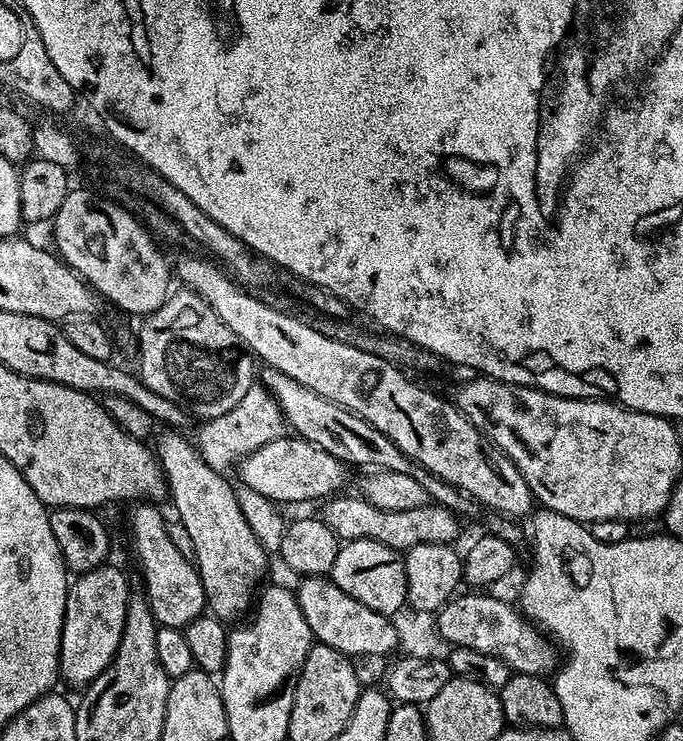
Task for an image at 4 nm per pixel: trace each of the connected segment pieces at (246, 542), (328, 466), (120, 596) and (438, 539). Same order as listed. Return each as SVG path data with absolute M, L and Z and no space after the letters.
M176 430L167 434L160 440L158 463L168 483L168 496L176 507L176 516L192 543L191 555L202 582L207 611L221 622L247 617L265 583L269 553L254 538L254 530L250 530L250 522L246 522L236 501L237 491L204 461L189 437L187 440Z
M285 434L274 442L266 442L266 446L244 457L238 465L239 472L239 483L243 487L258 490L258 494L276 501L277 505L285 506L284 504L304 504L307 500L324 502L343 493L350 468L334 458L334 454L326 454L326 450L303 440L301 436Z
M105 562L99 568L79 573L71 581L60 639L60 676L63 683L65 680L68 684L76 684L81 680L81 685L91 684L112 664L122 641L130 590L127 578L110 565Z
M348 495L329 499L323 505L325 508L322 519L340 542L373 539L374 542L384 543L388 547L407 550L419 544L455 545L460 536L461 517L441 504L429 502L422 506L414 506L414 510L382 510L359 495Z

